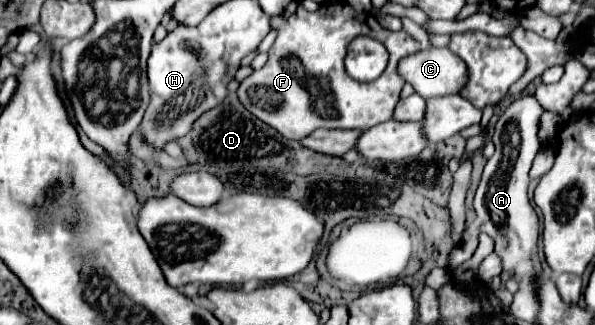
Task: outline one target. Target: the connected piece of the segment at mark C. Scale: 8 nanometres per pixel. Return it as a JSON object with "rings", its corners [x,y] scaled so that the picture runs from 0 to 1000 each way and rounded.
{"rings":[[[704,151],[677,175],[667,218],[714,305],[768,286],[782,262],[782,194],[755,151]]]}

